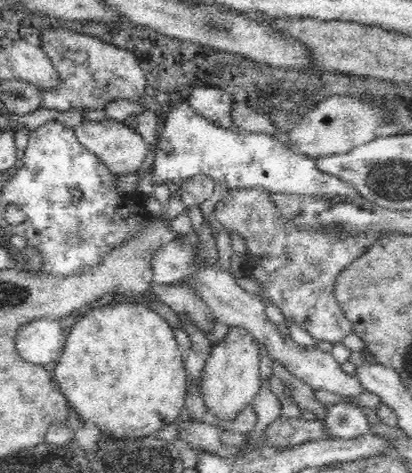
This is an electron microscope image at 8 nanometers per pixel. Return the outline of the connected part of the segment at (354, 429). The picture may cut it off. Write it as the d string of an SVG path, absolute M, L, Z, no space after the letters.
M335 403L334 405L329 405L327 414L324 420L327 423L327 427L329 427L329 431L335 435L335 438L354 439L365 436L365 434L370 432L367 414L363 412L361 407L357 407L353 403Z

